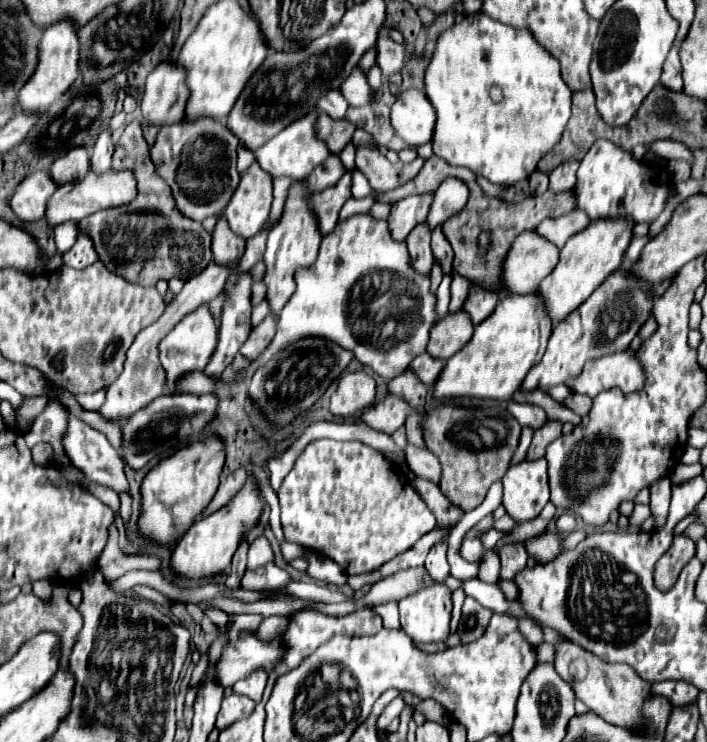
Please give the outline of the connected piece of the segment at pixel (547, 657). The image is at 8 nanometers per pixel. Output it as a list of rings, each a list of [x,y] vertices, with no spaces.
[[[543,642],[536,647],[537,661],[554,663],[555,646],[547,642]]]

